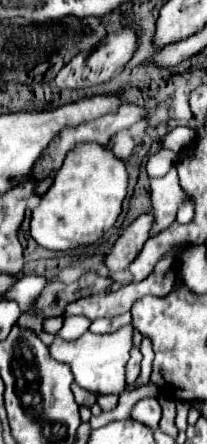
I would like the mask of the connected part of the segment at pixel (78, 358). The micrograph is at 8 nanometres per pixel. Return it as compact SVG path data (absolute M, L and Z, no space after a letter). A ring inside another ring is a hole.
M132 324L120 328L114 334L98 336L98 334L86 332L74 342L66 342L66 340L56 338L54 344L50 344L52 358L58 362L68 362L76 384L94 392L94 394L120 394L124 390L126 362L130 358L130 348L132 348ZM82 378L86 378L86 380L82 380Z

